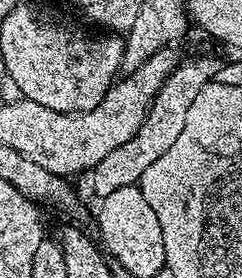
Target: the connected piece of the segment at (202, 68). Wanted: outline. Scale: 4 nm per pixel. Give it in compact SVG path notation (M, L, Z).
M192 56L189 60L181 59L177 63L176 69L162 82L138 134L134 134L130 142L118 146L118 150L106 154L106 158L102 158L102 162L98 162L98 166L91 169L92 188L97 192L97 197L114 194L114 190L122 190L122 186L139 185L150 162L158 162L158 158L162 158L162 154L166 154L166 150L174 146L178 134L182 134L182 126L186 126L186 114L194 103L194 98L198 98L203 88L219 77L216 76L219 72L220 60L216 56Z

